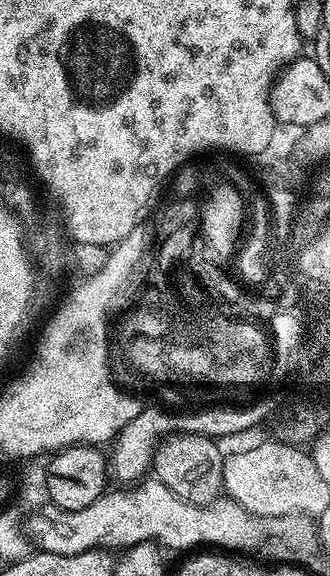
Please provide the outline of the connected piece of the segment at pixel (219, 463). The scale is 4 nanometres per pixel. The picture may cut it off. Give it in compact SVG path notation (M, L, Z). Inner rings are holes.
M175 433L166 436L153 453L152 476L171 487L171 491L175 491L175 495L179 495L184 501L196 505L210 505L223 493L225 457L216 444L218 442L214 438L203 433Z

